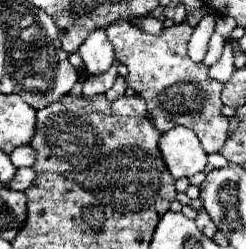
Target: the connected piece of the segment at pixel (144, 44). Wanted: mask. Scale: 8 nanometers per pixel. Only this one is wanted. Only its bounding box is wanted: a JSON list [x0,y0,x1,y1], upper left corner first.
[107,23,229,153]

